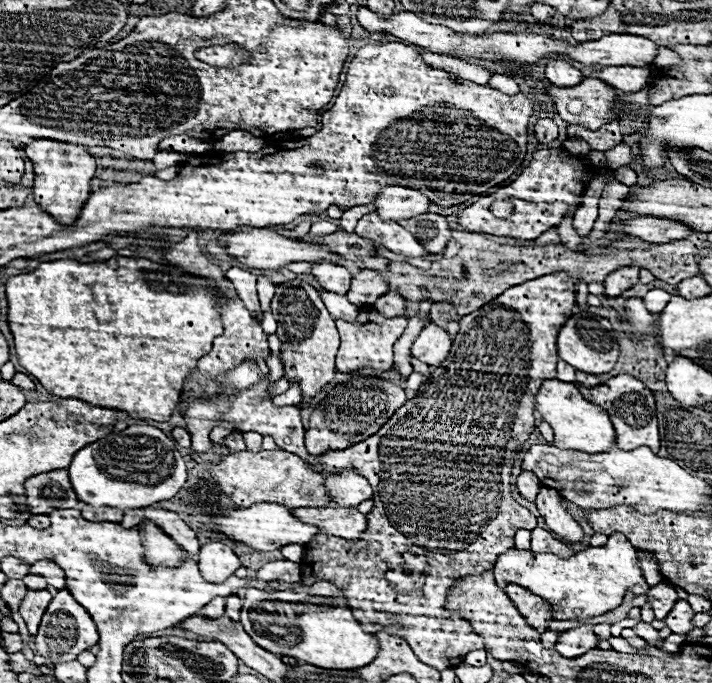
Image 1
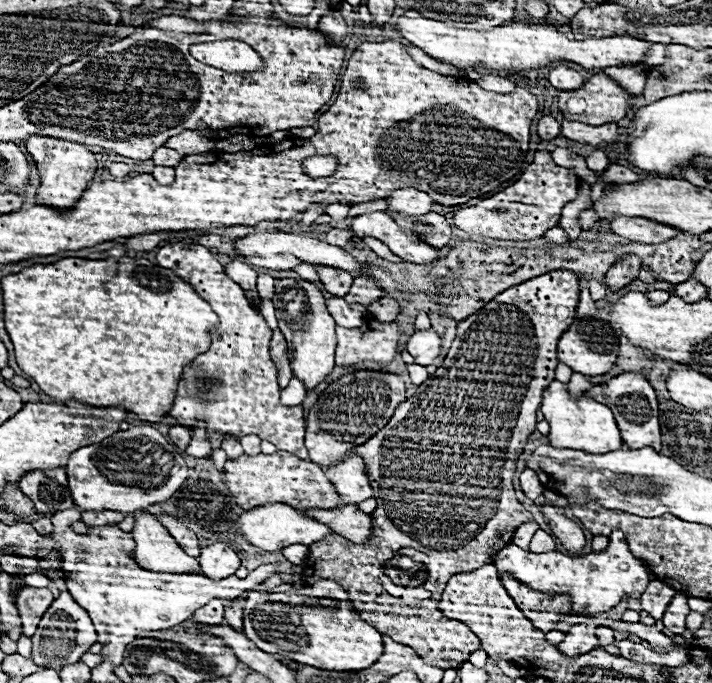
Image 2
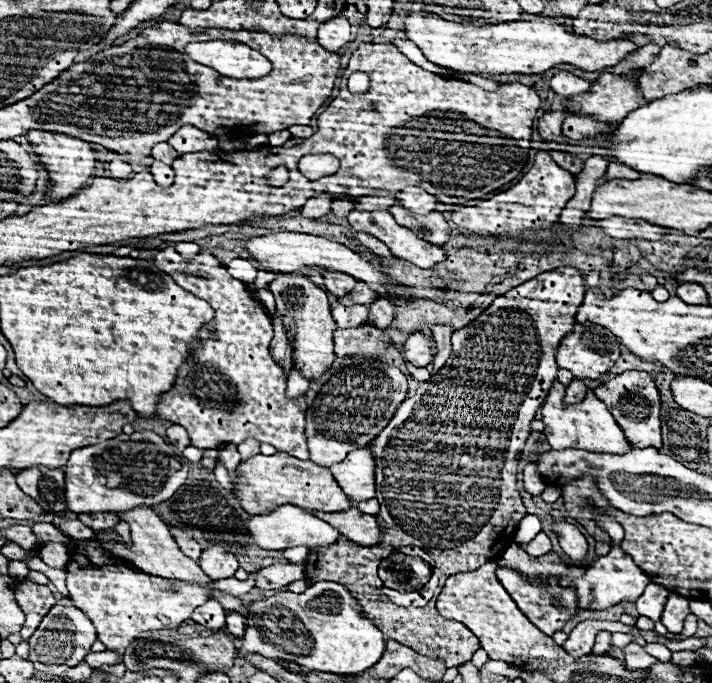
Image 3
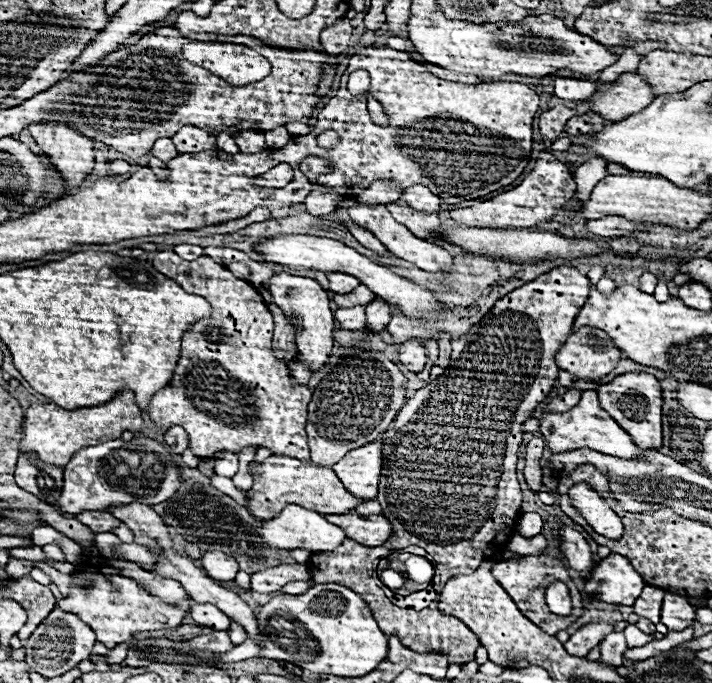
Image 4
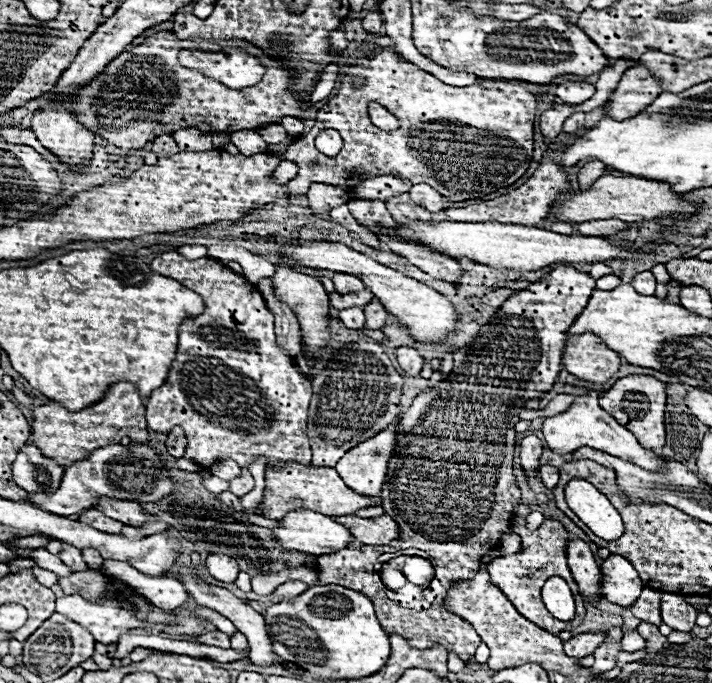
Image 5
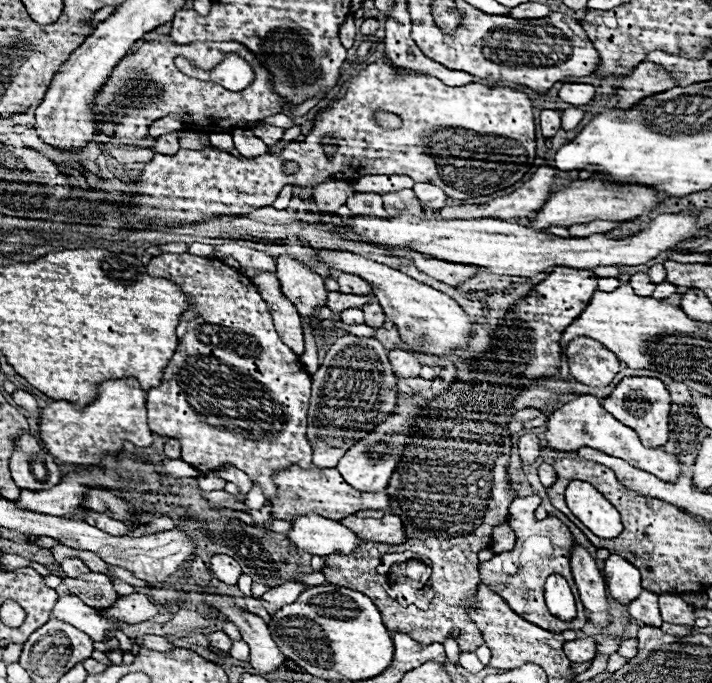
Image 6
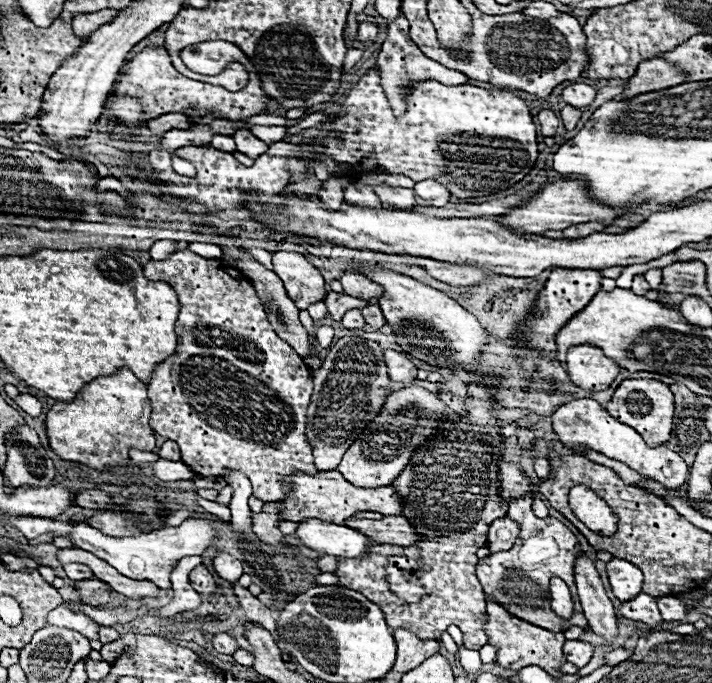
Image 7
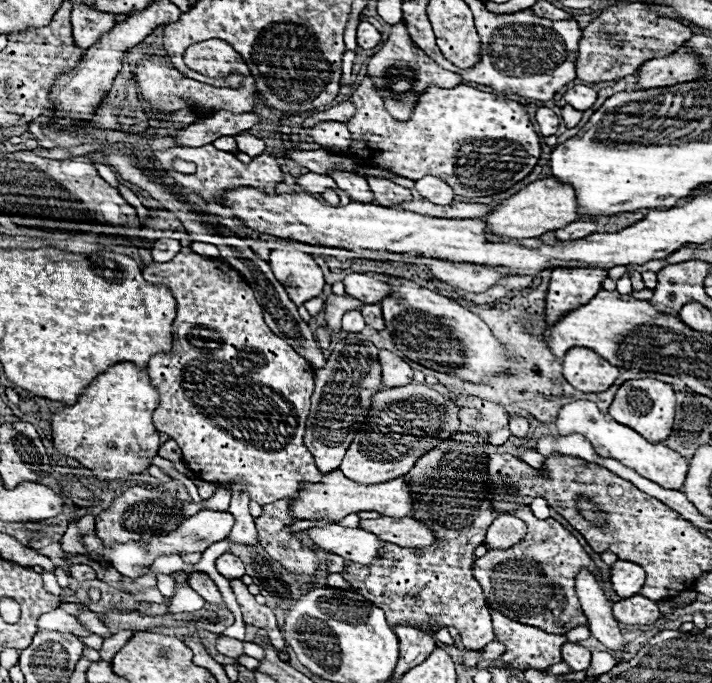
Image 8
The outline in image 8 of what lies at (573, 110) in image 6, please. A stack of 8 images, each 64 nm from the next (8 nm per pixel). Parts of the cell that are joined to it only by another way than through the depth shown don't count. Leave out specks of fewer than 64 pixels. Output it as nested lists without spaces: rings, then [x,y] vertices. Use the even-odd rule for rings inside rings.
[[[566,105],[561,109],[561,116],[566,122],[566,128],[574,128],[582,118],[582,112],[572,108],[570,105]]]

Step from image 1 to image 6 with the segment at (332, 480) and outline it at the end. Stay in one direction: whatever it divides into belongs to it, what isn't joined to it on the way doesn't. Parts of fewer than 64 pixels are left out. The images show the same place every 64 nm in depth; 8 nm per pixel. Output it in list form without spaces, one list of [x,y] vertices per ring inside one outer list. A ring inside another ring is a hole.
[[[410,396],[406,402],[398,400],[396,414],[388,416],[388,420],[384,424],[374,428],[374,432],[370,432],[366,438],[362,438],[358,444],[354,444],[342,456],[342,460],[338,462],[336,468],[352,488],[356,488],[360,492],[382,492],[388,486],[390,474],[394,472],[396,464],[402,458],[402,450],[406,446],[406,440],[408,440],[408,436],[414,434],[412,422],[414,422],[414,416],[418,414],[422,400],[426,400],[426,398],[424,396]]]

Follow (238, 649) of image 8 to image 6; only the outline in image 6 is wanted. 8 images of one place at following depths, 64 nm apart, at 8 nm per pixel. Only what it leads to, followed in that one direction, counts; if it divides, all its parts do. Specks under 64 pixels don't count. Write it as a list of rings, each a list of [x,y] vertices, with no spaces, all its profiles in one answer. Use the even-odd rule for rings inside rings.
[[[210,632],[210,634],[206,634],[206,640],[210,642],[210,646],[214,646],[222,652],[230,652],[230,648],[232,648],[232,640],[224,632]]]

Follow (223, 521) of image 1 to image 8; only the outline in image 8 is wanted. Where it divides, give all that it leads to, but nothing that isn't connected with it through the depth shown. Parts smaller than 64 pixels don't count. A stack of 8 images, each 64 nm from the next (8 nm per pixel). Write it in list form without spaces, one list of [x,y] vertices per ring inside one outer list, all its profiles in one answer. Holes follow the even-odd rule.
[[[340,524],[312,526],[306,528],[304,534],[314,546],[358,564],[370,564],[378,558],[378,548],[384,546],[384,542],[374,534],[366,530],[362,532],[362,528],[344,528]]]

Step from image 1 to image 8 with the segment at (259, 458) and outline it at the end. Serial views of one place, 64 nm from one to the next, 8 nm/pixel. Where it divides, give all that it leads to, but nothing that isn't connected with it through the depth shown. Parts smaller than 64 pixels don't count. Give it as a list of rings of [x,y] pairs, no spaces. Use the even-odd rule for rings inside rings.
[[[340,470],[328,472],[322,476],[318,484],[302,484],[302,492],[298,492],[294,498],[290,498],[290,514],[296,516],[296,520],[332,520],[340,522],[348,514],[356,512],[378,512],[382,516],[390,518],[404,518],[412,512],[412,492],[406,486],[404,478],[394,478],[382,484],[356,484],[342,476]]]

